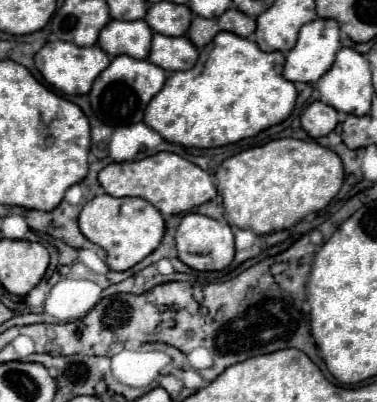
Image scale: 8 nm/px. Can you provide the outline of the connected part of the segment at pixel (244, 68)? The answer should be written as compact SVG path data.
M222 32L202 52L194 68L174 72L146 106L144 124L164 140L194 148L216 148L252 138L284 122L294 104L296 88L282 76L284 54L262 52L254 40Z

